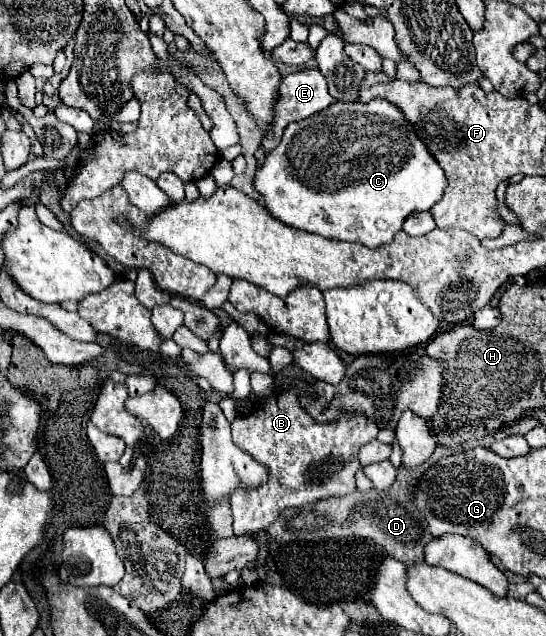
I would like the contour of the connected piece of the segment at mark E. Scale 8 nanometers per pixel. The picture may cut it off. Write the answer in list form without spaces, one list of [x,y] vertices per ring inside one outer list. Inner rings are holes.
[[[318,68],[300,70],[284,76],[280,84],[280,102],[276,106],[276,122],[274,122],[274,138],[282,136],[282,130],[290,122],[304,120],[324,108],[328,108],[334,98],[328,94],[326,78]]]

